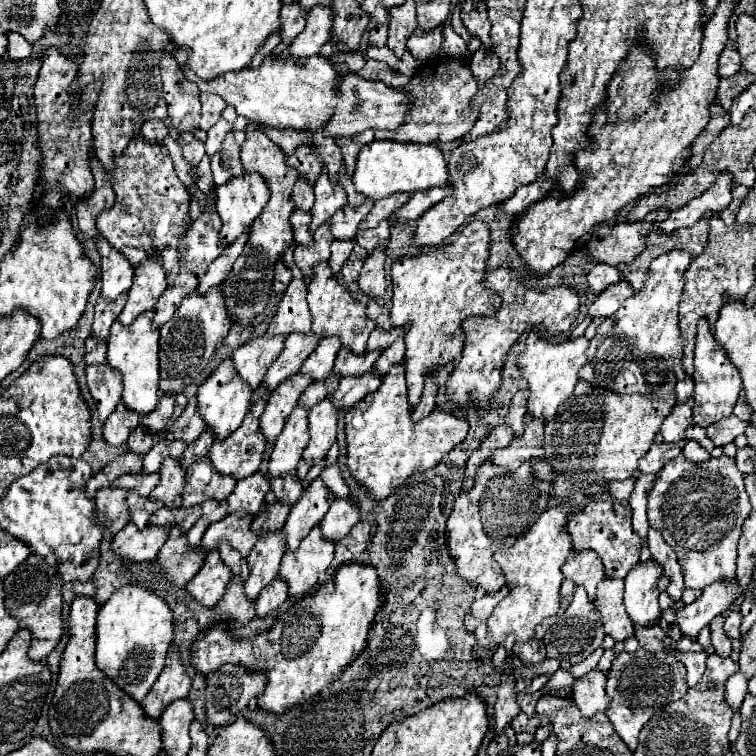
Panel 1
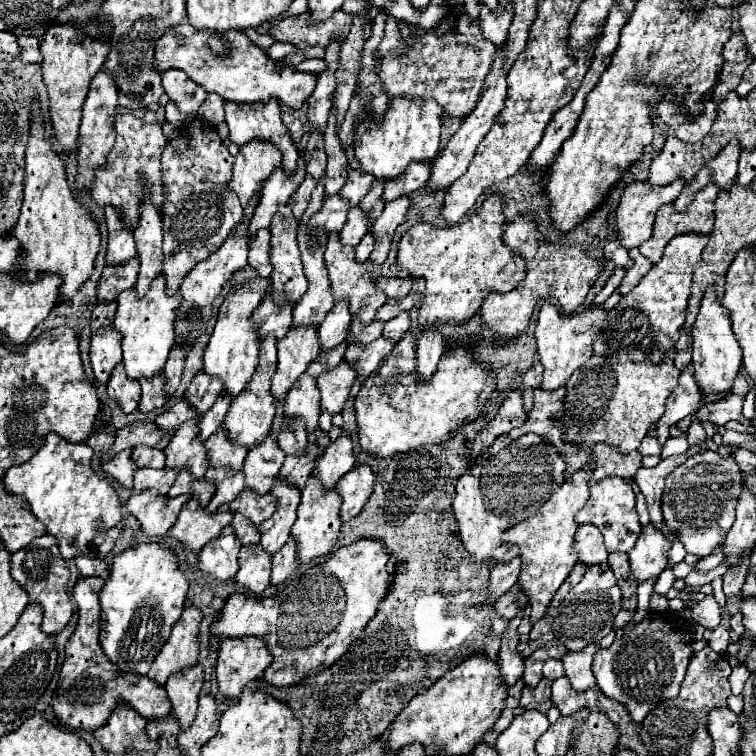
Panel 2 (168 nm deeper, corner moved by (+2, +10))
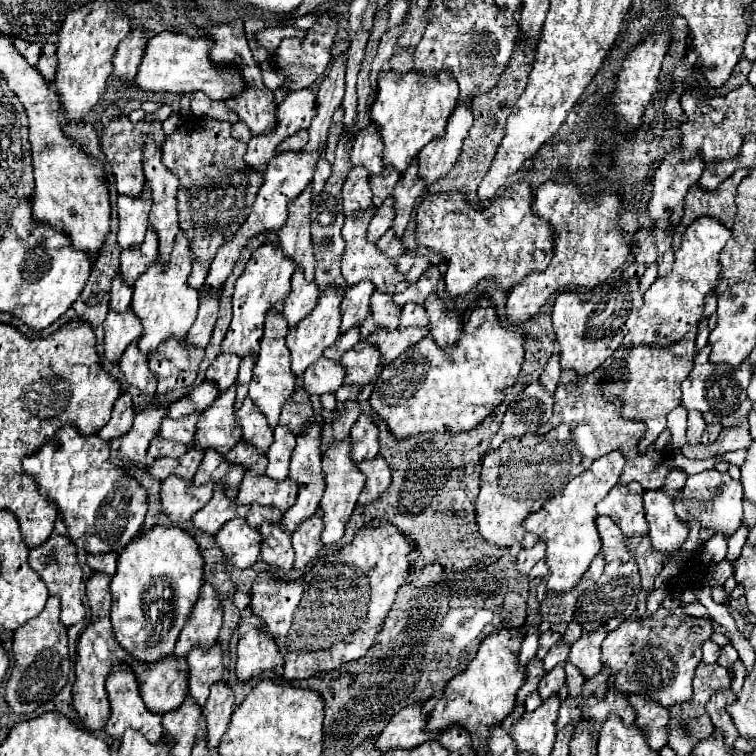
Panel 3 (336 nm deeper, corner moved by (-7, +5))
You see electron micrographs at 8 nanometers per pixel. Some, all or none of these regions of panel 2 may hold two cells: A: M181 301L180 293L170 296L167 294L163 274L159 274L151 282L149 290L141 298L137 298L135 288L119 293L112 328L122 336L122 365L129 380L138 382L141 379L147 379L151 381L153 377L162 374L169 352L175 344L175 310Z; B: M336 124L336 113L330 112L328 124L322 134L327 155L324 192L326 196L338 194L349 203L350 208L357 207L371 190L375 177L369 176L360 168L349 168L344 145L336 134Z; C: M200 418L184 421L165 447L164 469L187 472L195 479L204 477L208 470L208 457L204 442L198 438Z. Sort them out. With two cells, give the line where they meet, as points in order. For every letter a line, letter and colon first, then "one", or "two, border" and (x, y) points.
A: one
B: two, border (349, 168), (347, 179), (337, 193)
C: one

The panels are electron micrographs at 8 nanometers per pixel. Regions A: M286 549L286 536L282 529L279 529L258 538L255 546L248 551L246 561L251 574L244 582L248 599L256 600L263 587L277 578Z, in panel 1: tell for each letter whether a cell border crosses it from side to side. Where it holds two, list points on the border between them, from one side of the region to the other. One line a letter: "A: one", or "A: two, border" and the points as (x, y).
A: one

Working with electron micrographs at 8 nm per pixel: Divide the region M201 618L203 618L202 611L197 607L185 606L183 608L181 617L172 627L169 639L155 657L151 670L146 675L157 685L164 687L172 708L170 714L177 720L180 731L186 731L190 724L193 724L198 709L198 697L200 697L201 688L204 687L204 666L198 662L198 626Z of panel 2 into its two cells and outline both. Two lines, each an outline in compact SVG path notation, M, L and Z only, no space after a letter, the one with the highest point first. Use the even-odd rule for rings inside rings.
M185 606L181 617L173 625L169 639L159 651L146 677L164 687L169 677L199 664L198 626L202 611Z
M194 665L169 677L164 685L172 708L171 715L177 720L180 731L189 729L196 717L198 697L204 687L204 666Z

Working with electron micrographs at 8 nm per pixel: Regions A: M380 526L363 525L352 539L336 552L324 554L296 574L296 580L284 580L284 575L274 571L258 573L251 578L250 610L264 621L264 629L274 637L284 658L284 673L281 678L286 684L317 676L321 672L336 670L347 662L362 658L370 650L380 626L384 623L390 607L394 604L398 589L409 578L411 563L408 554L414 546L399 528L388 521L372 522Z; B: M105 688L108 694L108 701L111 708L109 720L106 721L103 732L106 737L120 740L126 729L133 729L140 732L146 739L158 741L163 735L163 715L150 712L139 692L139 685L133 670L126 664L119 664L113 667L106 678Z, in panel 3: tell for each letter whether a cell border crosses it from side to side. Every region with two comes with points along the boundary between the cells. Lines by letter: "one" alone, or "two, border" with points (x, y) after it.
A: one
B: one

